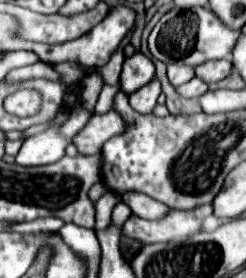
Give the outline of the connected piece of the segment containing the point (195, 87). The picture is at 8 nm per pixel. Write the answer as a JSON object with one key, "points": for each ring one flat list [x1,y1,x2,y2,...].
{"points":[[192,78,190,82,186,82,186,84,182,84,180,88,176,88,176,92,178,92,180,96,184,96,184,98,198,98,198,96,202,96,206,90,208,90,208,84,206,84,204,80,198,80,198,78]]}

